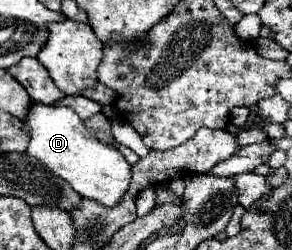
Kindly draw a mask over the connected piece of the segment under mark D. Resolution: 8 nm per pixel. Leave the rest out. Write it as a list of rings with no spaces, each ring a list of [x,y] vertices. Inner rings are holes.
[[[31,100],[21,122],[23,132],[29,136],[29,156],[37,158],[55,176],[67,180],[83,198],[93,198],[105,206],[113,206],[117,200],[121,200],[121,196],[129,188],[131,164],[117,148],[99,142],[71,108],[45,106],[37,100]]]

